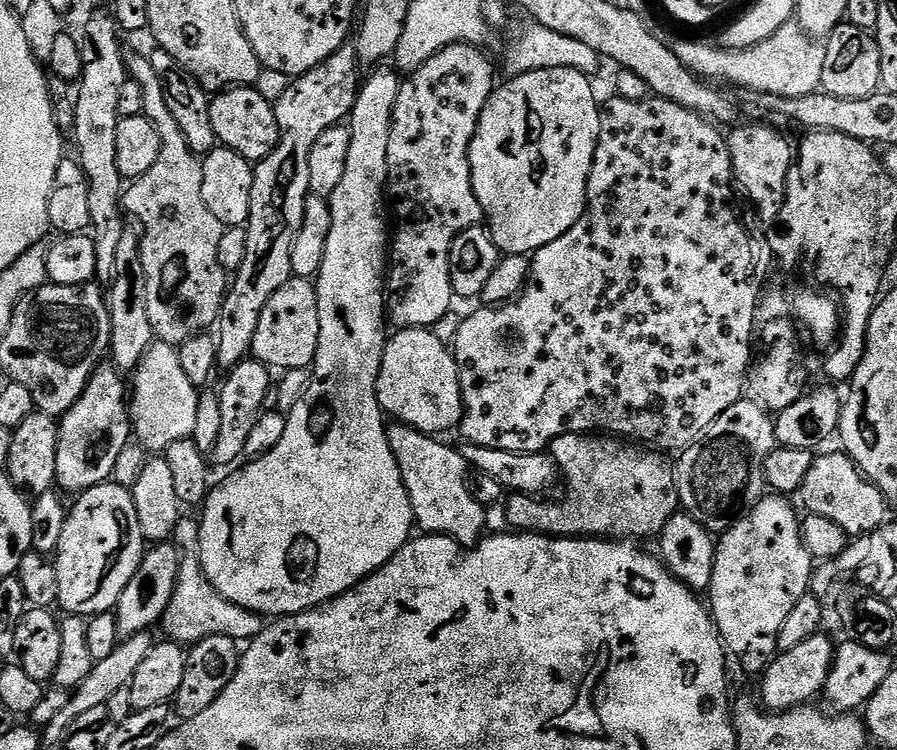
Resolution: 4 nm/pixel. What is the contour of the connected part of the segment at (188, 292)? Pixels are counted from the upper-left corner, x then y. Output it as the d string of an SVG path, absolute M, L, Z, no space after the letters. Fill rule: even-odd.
M135 54L127 57L127 75L130 77L131 83L136 83L140 87L140 96L138 92L138 104L142 107L142 114L154 126L154 130L158 130L158 138L160 139L160 149L158 150L158 159L155 160L154 166L150 166L150 170L146 170L146 174L142 174L136 180L131 181L125 187L122 197L122 207L129 217L135 218L140 224L140 229L144 231L142 234L142 242L140 249L142 250L142 270L146 270L146 302L150 306L150 326L152 327L155 339L157 341L181 345L186 343L190 338L207 333L220 319L220 307L224 301L226 291L226 273L224 267L218 262L218 242L222 242L222 234L225 225L218 222L218 218L214 218L214 214L210 214L210 210L206 206L206 201L202 198L202 160L194 154L194 150L190 150L190 145L186 142L182 129L178 126L178 121L170 114L170 109L166 106L166 94L162 94L162 82L158 78L158 70L154 70L151 59L146 56L138 56Z

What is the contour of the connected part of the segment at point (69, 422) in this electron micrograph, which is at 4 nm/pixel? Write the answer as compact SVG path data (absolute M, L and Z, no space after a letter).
M108 362L101 363L82 398L65 416L59 417L59 421L57 485L65 493L81 494L99 484L109 483L118 466L118 457L134 436L130 392L120 369Z

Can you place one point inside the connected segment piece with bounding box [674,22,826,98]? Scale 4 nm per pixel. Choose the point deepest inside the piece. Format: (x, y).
(789, 64)

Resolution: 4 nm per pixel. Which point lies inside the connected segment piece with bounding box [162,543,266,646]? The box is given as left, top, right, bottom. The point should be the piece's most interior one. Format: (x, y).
(197, 612)

